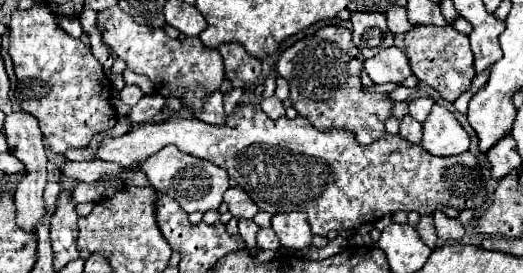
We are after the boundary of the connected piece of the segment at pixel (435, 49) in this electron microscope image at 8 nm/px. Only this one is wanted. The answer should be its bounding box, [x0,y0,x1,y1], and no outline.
[404,24,474,102]

